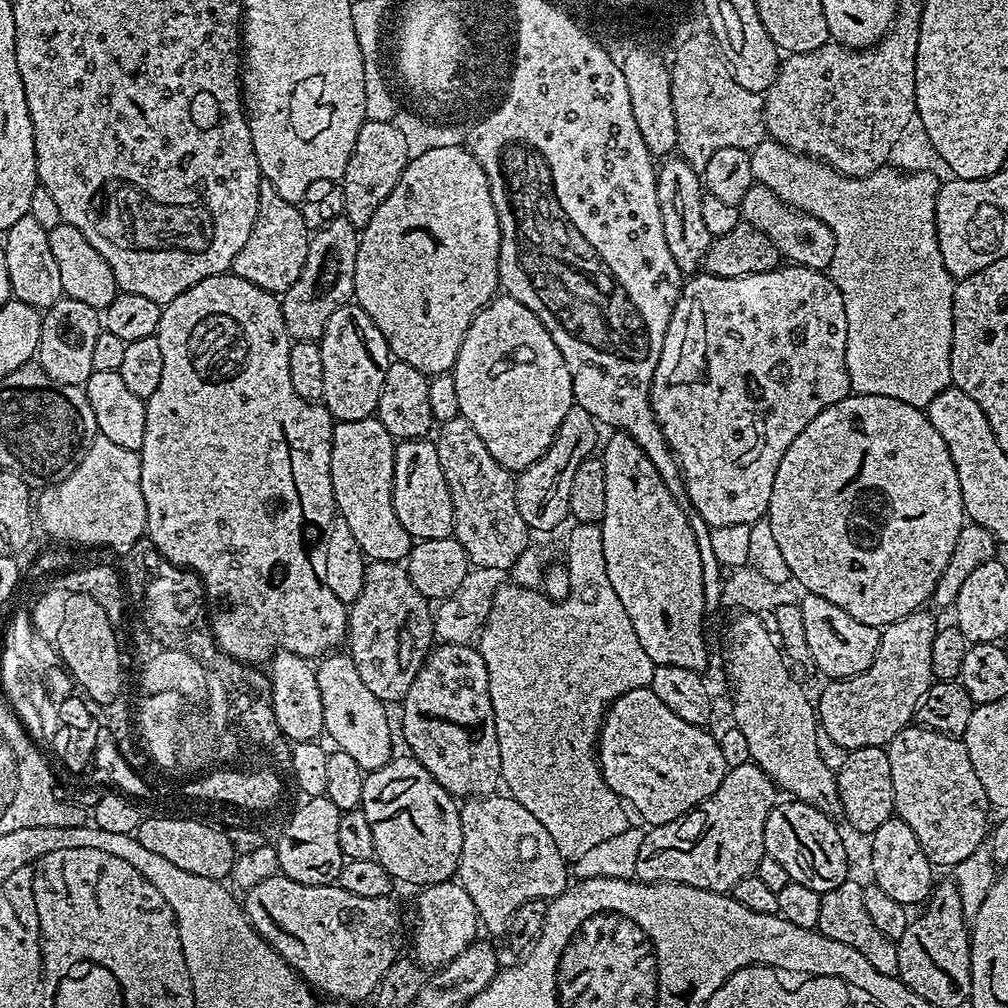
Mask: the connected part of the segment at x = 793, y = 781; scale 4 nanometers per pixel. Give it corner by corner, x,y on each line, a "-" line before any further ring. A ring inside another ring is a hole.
743,611
735,616
724,630
722,658
733,692
732,722
745,735
751,761
793,799
814,805
828,815
839,815
843,808
836,775
818,746
819,721
813,701
791,672
771,629
762,622
763,617

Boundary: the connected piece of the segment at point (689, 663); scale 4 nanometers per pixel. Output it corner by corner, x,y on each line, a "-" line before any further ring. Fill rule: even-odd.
613,431
612,437
603,445
604,453
602,459
606,470
606,510
600,519
600,533
602,534
602,550
606,554
606,574
610,574
610,586
614,586
614,594
618,594
618,599
622,606
626,606
626,614
630,614
630,622
634,622
634,634
638,634
638,642
642,642
642,650
650,654
650,658
656,665
669,664
670,666
682,666
695,672
704,670
708,664
708,648
704,645
704,616
706,609
703,598
702,563
698,558
698,542
694,542
694,530
690,530
688,512
676,501
666,490
666,482
658,474
654,462
638,446
638,442
633,436
628,436
625,432

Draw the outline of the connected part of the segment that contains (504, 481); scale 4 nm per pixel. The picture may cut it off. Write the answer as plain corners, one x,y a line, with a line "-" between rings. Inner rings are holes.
463,416
454,418
454,422
439,425
434,443
438,450
438,462
442,465
442,474
446,474
446,486
450,486
450,498
454,502
452,531
456,541
462,545
469,561
476,568
490,567
507,573
518,562
519,556
530,548
530,542
528,542
530,530
526,522
522,522
522,514
518,514
513,473
503,468
494,458
494,454
486,450
486,442
478,438
474,426
470,426
470,422
466,422

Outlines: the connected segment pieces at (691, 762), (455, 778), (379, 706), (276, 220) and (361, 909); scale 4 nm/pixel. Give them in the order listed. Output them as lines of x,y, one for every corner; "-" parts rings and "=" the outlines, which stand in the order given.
651,687
630,690
612,704
600,730
598,759
606,786
610,786
610,790
614,790
614,794
618,794
635,815
637,812
645,820
645,825
674,822
710,798
714,790
722,786
722,778
729,770
726,758
722,758
719,739
704,731
708,730
699,724
682,722
674,710
662,706
658,694
654,694
=
437,643
414,680
414,686
410,686
405,694
402,707
404,713
400,716
400,724
398,720
398,726
404,730
407,751
412,759
430,770
432,777
453,798
489,797
501,787
502,754
498,750
498,730
494,726
494,706
490,702
486,662
482,662
479,647
471,643
=
336,654
331,658
321,659
319,663
315,665
315,670
316,677
318,678
318,690
322,694
322,718
324,719
324,732
326,733
326,736
329,736
329,738
332,739
334,743
336,743
333,745
335,745
339,751
350,754
350,758
354,758
354,762
358,762
358,766
366,774
389,764
389,762
394,759
394,751
392,752
392,726
394,730
393,721
392,724
390,721
388,721
388,712
386,709
384,709
387,708
385,701
374,698
374,693
370,691
370,689
368,689
364,683
362,683
362,677
358,675
358,670
354,666
354,662
352,661
351,656
347,654
=
261,179
260,201
258,202
258,214
254,218
254,230
250,230
250,238
246,238
246,246
238,250
238,258
234,258
230,269
231,275
273,294
288,292
290,286
298,282
298,274
302,274
302,266
306,266
309,239
310,230
302,218
299,207
286,202
286,198
282,198
282,194
278,194
278,190
274,190
274,186
270,186
268,180
=
278,874
247,889
242,896
242,907
248,915
248,921
252,923
252,929
317,993
325,992
336,1000
356,1004
377,991
383,976
401,955
400,912
394,901
389,897
358,897
341,888
338,883
306,886

